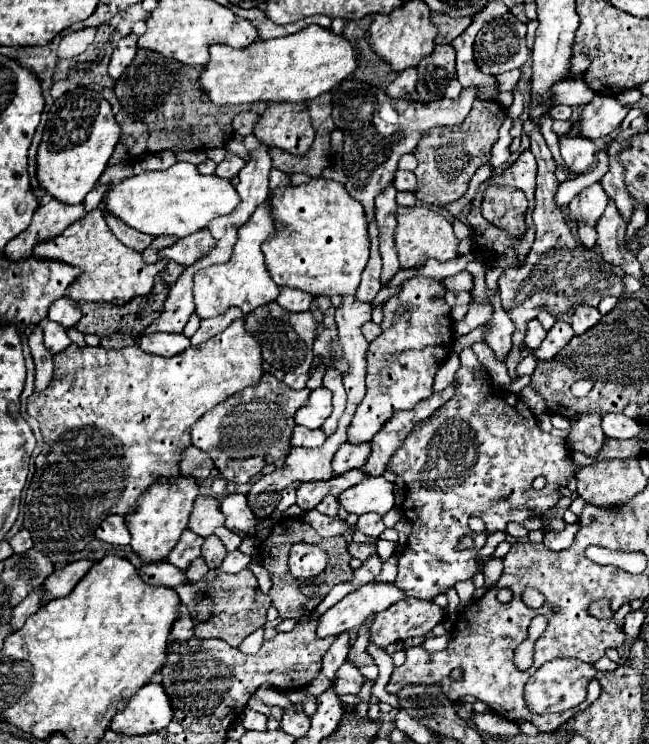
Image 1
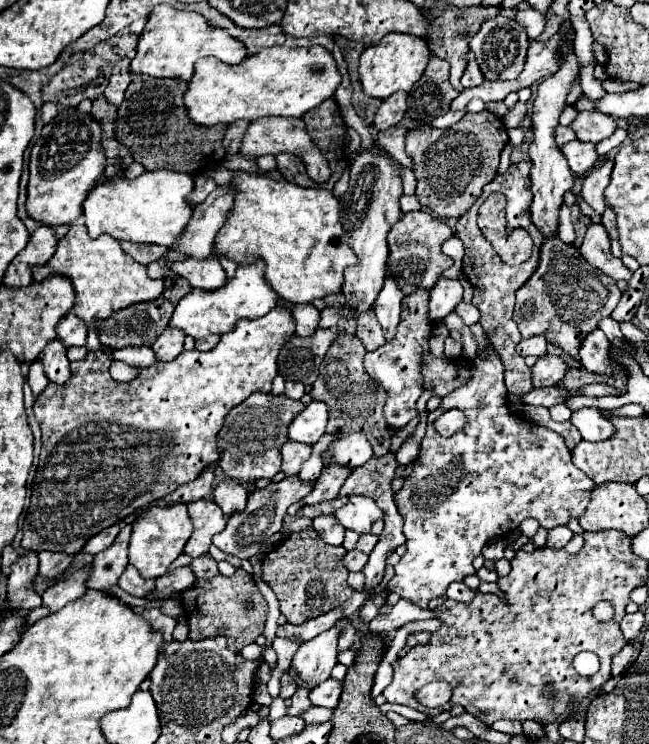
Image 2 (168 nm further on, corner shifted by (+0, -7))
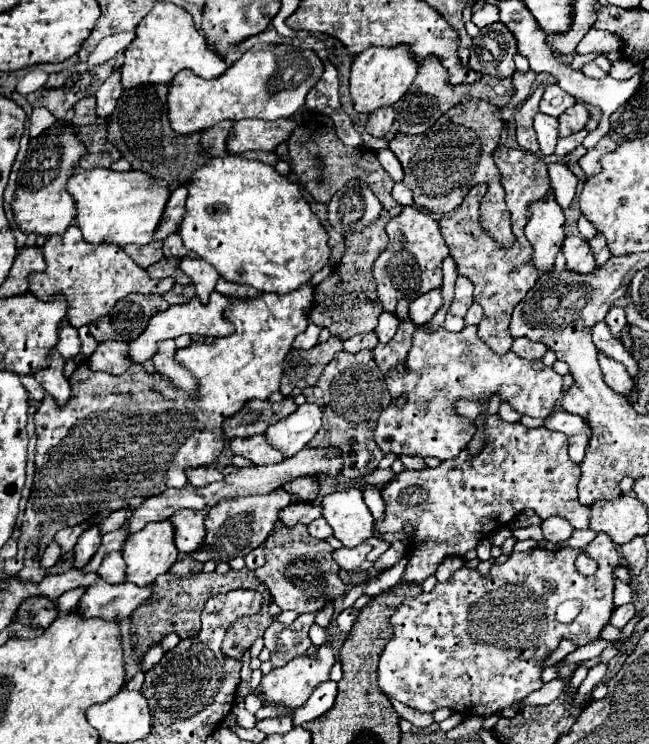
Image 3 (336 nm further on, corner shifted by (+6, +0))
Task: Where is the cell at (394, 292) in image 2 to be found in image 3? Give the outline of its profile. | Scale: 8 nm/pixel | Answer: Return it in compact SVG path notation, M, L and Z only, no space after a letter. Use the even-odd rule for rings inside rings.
M383 312L381 316L379 316L379 324L377 324L377 328L375 328L375 334L377 334L377 338L379 338L379 342L381 344L387 344L393 336L395 336L395 332L397 332L397 318L393 316L393 314L389 314L389 312Z

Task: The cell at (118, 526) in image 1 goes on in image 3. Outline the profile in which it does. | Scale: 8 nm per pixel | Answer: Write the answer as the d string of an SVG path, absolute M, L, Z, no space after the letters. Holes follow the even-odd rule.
M91 526L87 532L83 532L83 536L79 538L77 546L75 546L75 564L73 568L81 570L83 564L87 564L87 560L91 560L91 556L97 552L101 544L101 534L97 530L97 526Z

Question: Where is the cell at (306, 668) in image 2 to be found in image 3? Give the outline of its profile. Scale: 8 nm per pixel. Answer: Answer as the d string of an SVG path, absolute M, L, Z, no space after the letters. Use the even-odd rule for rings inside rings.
M329 644L319 646L317 660L311 660L307 656L297 656L291 660L291 664L285 664L283 668L275 668L273 672L265 674L257 688L253 688L253 694L263 696L263 706L283 706L287 710L295 710L307 702L311 692L329 678L329 670L335 664L335 656Z

